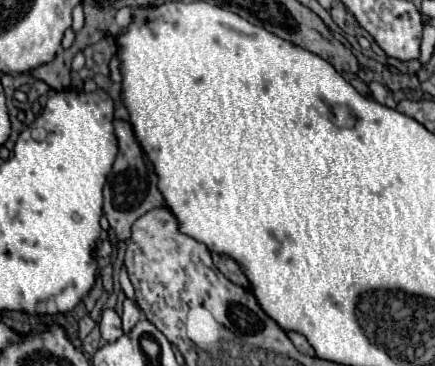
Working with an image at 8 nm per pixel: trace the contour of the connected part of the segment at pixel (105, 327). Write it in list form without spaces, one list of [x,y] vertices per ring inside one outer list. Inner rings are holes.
[[[106,309],[102,313],[100,333],[102,333],[102,339],[104,341],[114,341],[114,339],[118,339],[124,333],[122,331],[122,325],[120,325],[120,315],[114,309]]]

